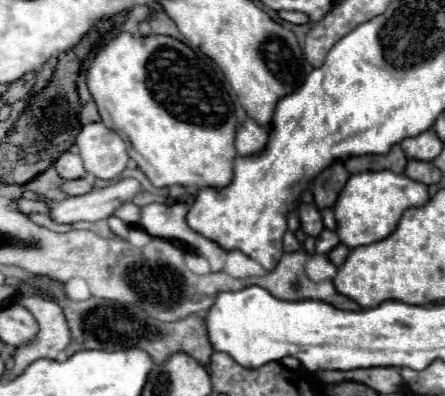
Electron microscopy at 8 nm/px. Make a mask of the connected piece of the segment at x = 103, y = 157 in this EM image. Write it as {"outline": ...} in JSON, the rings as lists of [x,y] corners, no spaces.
{"outline":[[[91,122],[81,128],[75,140],[85,170],[101,180],[115,180],[127,166],[129,154],[123,138],[103,122]]]}

